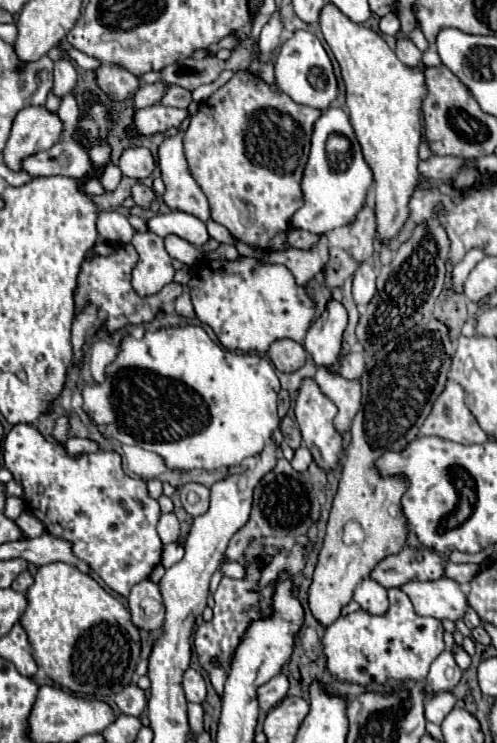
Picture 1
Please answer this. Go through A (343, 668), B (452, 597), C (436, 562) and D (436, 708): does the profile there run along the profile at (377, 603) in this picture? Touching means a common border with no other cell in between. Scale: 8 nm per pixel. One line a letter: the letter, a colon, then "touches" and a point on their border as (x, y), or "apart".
A: touches (378, 614)
B: apart
C: touches (378, 582)
D: apart

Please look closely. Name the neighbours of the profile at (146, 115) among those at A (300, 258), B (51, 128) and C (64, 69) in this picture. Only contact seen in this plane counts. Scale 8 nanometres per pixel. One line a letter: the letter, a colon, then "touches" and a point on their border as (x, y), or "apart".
A: apart
B: apart
C: apart

